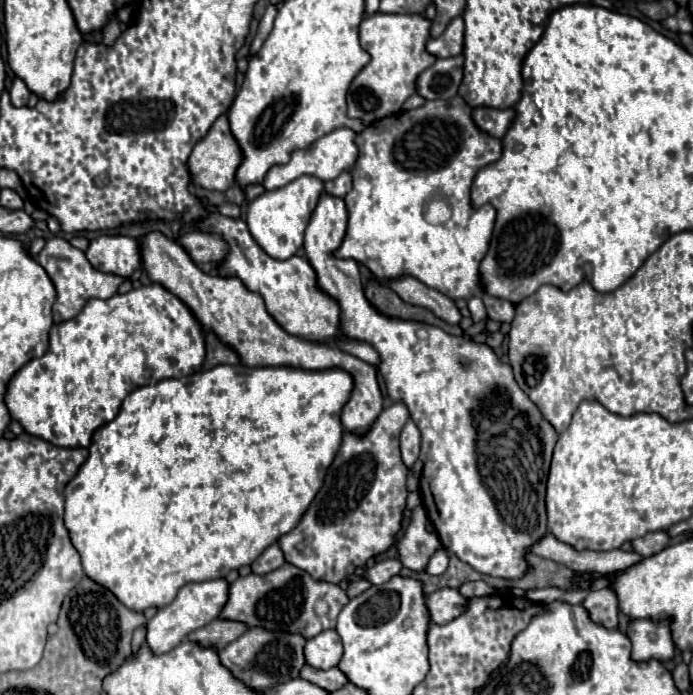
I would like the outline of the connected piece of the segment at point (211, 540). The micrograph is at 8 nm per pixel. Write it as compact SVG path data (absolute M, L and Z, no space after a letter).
M239 363L239 365L217 365L217 367L209 369L209 371L197 371L197 373L189 375L189 377L181 377L181 379L163 379L163 381L157 381L157 383L151 383L151 385L145 385L145 387L137 387L135 391L131 391L131 393L125 397L125 401L123 401L123 405L121 405L117 417L115 417L113 421L105 423L103 427L99 427L99 429L93 433L93 441L91 441L91 445L89 445L89 457L87 457L85 463L79 467L79 471L75 473L75 477L65 485L65 491L63 491L63 495L65 495L65 515L63 515L65 527L67 527L67 531L69 531L69 537L71 537L73 547L75 547L75 549L79 551L79 555L81 555L81 563L83 563L85 575L87 575L89 579L93 579L95 583L101 583L105 589L113 591L113 595L115 595L125 607L129 607L131 611L145 611L145 609L149 609L149 607L157 607L157 609L159 609L159 607L169 605L169 603L175 599L177 591L179 591L183 585L187 585L187 583L199 583L199 581L221 579L221 577L225 577L225 575L227 575L229 571L233 571L233 569L239 569L239 567L243 567L243 565L251 565L251 563L257 559L257 555L261 555L261 551L265 551L265 547L273 545L281 535L289 533L289 531L299 523L301 515L305 513L305 509L307 509L309 503L313 501L315 493L319 491L319 487L321 487L321 483L323 483L323 477L325 477L325 473L327 473L327 467L331 465L331 461L333 461L333 457L335 457L335 453L337 453L337 449L339 449L339 445L341 445L343 425L341 425L341 421L339 421L339 415L341 415L341 407L343 407L343 405L347 403L347 399L349 399L351 389L353 389L353 379L351 379L351 375L349 375L347 371L341 371L341 369L305 371L305 369L291 369L291 367L247 367L247 365Z

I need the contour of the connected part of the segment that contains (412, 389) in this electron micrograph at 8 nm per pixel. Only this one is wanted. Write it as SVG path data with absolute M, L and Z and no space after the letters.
M323 191L305 231L305 253L317 273L317 283L325 293L339 301L341 329L349 337L367 341L379 351L379 371L385 379L389 397L393 401L403 401L409 407L411 419L421 431L421 499L437 529L441 545L479 573L517 579L527 567L523 553L547 533L545 483L557 431L541 417L537 405L517 387L511 365L501 363L491 347L473 343L461 335L449 335L435 325L385 317L369 305L359 281L357 261L333 257L333 251L345 237L347 219L349 211L345 201Z

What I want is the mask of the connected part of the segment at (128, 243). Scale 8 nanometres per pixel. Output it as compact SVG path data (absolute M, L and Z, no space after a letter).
M125 235L95 237L89 243L85 255L95 269L119 277L131 277L131 273L141 265L137 239Z

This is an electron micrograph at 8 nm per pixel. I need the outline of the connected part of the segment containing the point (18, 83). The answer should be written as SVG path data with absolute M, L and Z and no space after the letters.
M15 79L15 81L13 81L13 87L11 87L9 95L11 95L11 103L13 103L15 107L25 107L27 101L29 101L29 97L31 97L29 89L25 87L25 83L23 83L21 79Z

